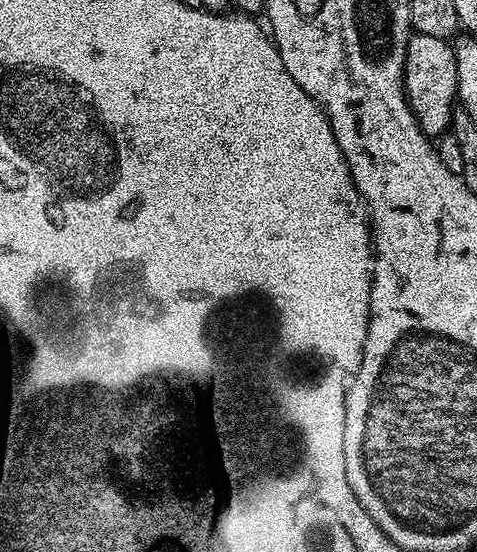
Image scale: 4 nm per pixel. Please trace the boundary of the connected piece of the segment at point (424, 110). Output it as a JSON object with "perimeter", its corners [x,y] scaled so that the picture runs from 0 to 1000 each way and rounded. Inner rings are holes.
{"perimeter":[[[866,60],[855,72],[847,118],[847,165],[885,239],[914,254],[948,226],[958,190],[960,116],[952,116],[952,82],[941,71]]]}

